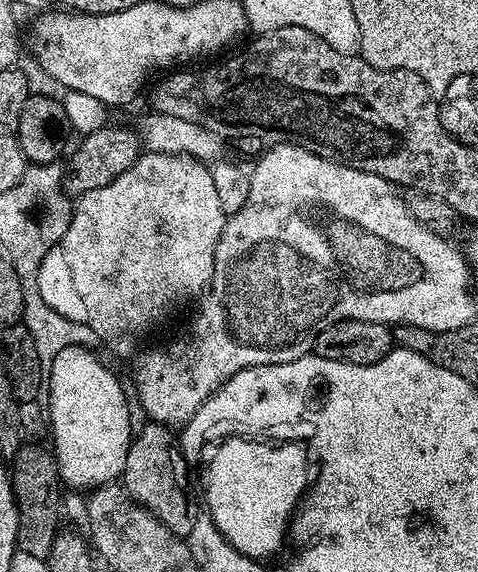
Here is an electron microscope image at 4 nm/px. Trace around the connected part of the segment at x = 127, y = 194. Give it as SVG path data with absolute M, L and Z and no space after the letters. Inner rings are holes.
M142 152L138 159L128 168L128 172L120 172L116 180L112 180L104 188L96 188L87 194L77 195L73 203L74 215L64 232L60 243L62 250L62 262L66 265L66 274L70 277L70 286L82 305L81 317L86 325L92 328L95 339L101 342L115 342L118 346L126 346L133 338L141 336L145 330L150 330L161 318L166 318L177 306L185 302L193 303L201 299L206 293L212 272L214 271L214 257L216 256L216 244L220 240L220 232L226 227L228 215L220 208L220 200L216 196L216 188L212 185L210 166L203 164L193 158L187 158L180 154L155 154L153 152Z

